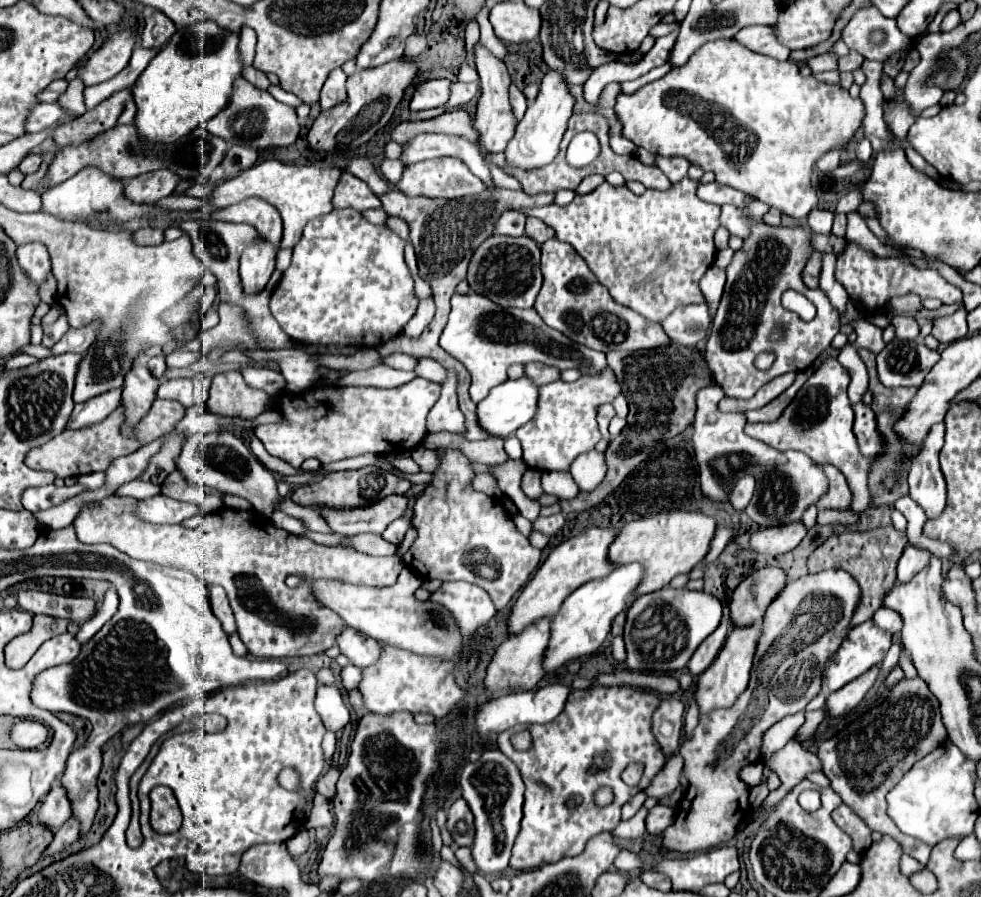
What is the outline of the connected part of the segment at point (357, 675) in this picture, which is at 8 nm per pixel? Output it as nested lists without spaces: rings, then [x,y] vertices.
[[[348,665],[341,670],[340,676],[345,689],[352,691],[352,689],[358,689],[358,685],[362,681],[362,669],[354,667],[354,665]]]

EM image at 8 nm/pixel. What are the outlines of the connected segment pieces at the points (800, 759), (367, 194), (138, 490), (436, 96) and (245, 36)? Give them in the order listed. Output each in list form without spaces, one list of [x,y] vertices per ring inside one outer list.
[[[790,739],[780,751],[776,751],[770,761],[766,763],[770,769],[774,769],[782,781],[782,785],[776,791],[770,791],[770,795],[766,797],[766,801],[762,803],[762,807],[754,813],[754,817],[768,807],[774,807],[798,781],[802,781],[806,777],[806,773],[810,771],[820,771],[820,761],[814,753],[806,751],[796,739]]]
[[[342,173],[338,185],[336,185],[336,193],[334,193],[334,209],[358,209],[358,211],[366,211],[366,209],[376,209],[380,207],[380,199],[370,191],[370,187],[354,177],[352,173]]]
[[[134,479],[130,483],[124,483],[116,489],[116,495],[130,495],[134,499],[148,499],[152,495],[158,495],[160,493],[160,487],[154,485],[154,483],[146,483],[146,481],[140,481],[140,479]]]
[[[432,79],[422,83],[412,101],[410,101],[410,109],[412,111],[422,111],[422,109],[434,109],[434,107],[442,107],[448,103],[450,97],[450,81],[448,79]]]
[[[243,27],[240,34],[240,57],[242,57],[243,68],[251,66],[255,56],[255,47],[257,43],[257,37],[251,28]]]

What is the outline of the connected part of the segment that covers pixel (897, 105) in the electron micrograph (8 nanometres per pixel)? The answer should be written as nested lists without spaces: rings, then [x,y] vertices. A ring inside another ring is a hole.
[[[898,91],[898,97],[894,103],[884,103],[884,119],[890,125],[892,133],[904,141],[916,117],[910,117],[910,113],[906,113],[906,105],[902,105],[902,91]]]

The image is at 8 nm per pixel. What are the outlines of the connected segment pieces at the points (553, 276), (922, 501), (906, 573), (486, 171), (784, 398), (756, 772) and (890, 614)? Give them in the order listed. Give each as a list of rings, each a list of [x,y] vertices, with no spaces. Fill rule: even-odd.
[[[554,237],[542,243],[540,249],[542,249],[540,267],[542,267],[544,283],[536,297],[534,309],[544,319],[546,325],[564,333],[572,341],[602,353],[652,349],[658,345],[666,345],[666,341],[670,341],[670,337],[666,337],[660,323],[652,323],[640,313],[616,303],[610,297],[608,289],[598,283],[594,273],[588,269],[586,261],[576,253],[572,245],[566,245]]]
[[[936,423],[924,439],[922,453],[914,457],[908,483],[910,497],[924,509],[928,519],[942,515],[946,507],[946,481],[938,465],[938,453],[944,445],[944,423]]]
[[[908,545],[898,561],[898,583],[910,581],[920,569],[924,569],[932,559],[932,553],[926,549],[918,549]]]
[[[422,135],[414,137],[410,141],[410,147],[402,153],[402,163],[416,163],[426,159],[440,159],[440,157],[456,157],[462,159],[476,177],[484,181],[488,189],[494,189],[492,177],[490,177],[490,163],[482,157],[478,147],[470,145],[470,141],[462,137],[450,137],[450,135]]]
[[[812,367],[810,369],[804,369],[802,373],[798,373],[796,375],[796,381],[780,395],[780,397],[776,397],[774,401],[770,401],[768,405],[764,405],[762,409],[754,409],[754,411],[748,411],[746,413],[746,421],[748,423],[758,423],[758,421],[776,421],[778,417],[780,417],[780,413],[782,413],[782,409],[786,409],[786,405],[792,401],[792,397],[796,395],[796,391],[810,379],[810,375],[812,375]]]
[[[750,763],[750,765],[742,767],[738,775],[742,777],[742,781],[744,781],[746,785],[754,787],[754,785],[758,785],[758,783],[762,781],[762,777],[764,777],[762,771],[764,771],[764,765],[762,765],[762,763]]]
[[[880,607],[880,609],[874,613],[872,621],[874,621],[880,629],[884,629],[884,631],[888,631],[888,633],[892,633],[892,635],[898,635],[900,629],[902,629],[902,619],[898,617],[898,613],[894,613],[894,611],[886,609],[886,607]]]

